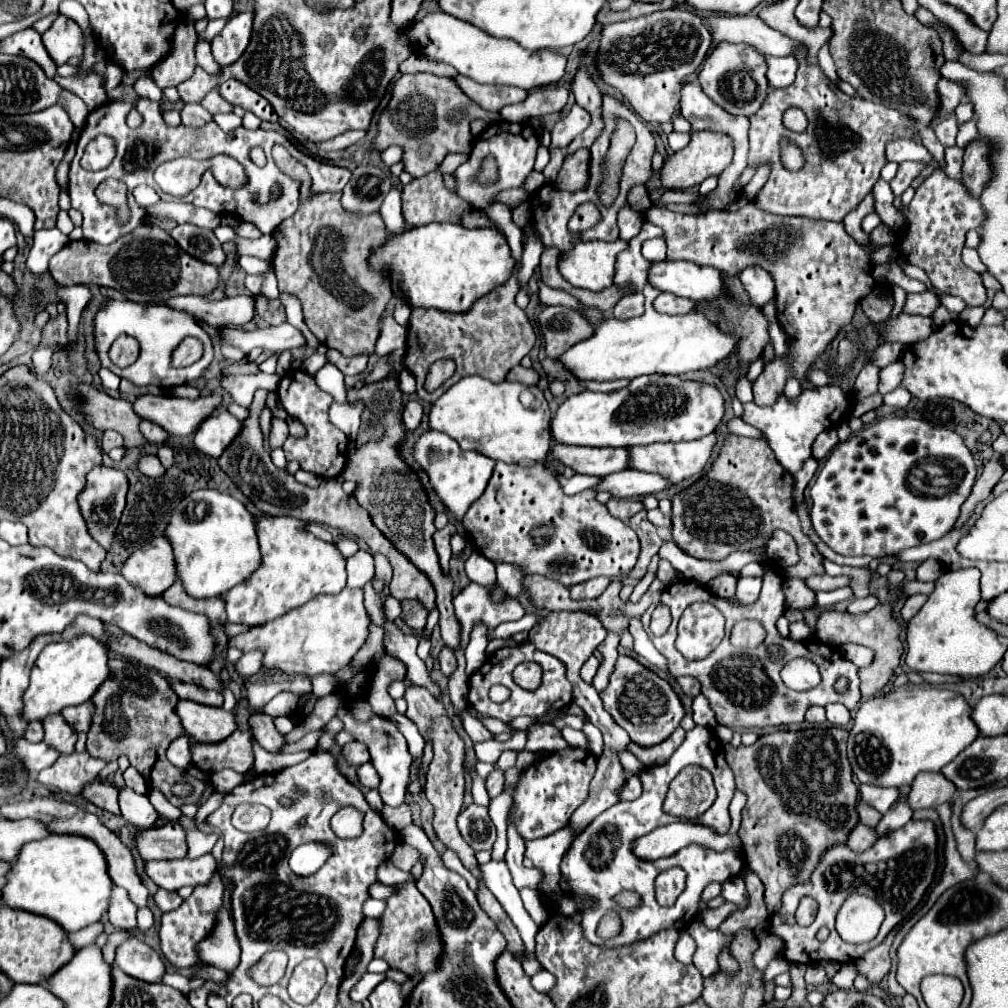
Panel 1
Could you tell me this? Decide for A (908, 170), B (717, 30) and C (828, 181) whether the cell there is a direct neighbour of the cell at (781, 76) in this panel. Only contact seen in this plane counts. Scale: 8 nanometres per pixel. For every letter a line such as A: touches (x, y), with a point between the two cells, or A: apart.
A: apart
B: touches (778, 56)
C: touches (794, 78)

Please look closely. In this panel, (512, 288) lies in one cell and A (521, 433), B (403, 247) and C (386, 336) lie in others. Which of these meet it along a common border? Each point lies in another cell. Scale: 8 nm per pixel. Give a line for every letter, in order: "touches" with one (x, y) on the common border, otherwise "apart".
A: touches (469, 376)
B: touches (471, 307)
C: touches (406, 337)

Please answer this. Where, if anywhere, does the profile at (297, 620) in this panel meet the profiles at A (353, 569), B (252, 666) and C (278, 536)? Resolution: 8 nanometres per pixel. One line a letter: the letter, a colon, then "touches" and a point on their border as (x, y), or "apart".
A: touches (354, 588)
B: touches (263, 655)
C: touches (299, 607)

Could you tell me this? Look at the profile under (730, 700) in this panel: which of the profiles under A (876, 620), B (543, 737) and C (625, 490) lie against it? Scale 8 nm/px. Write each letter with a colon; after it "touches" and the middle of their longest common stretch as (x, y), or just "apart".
A: touches (826, 643)
B: apart
C: apart

